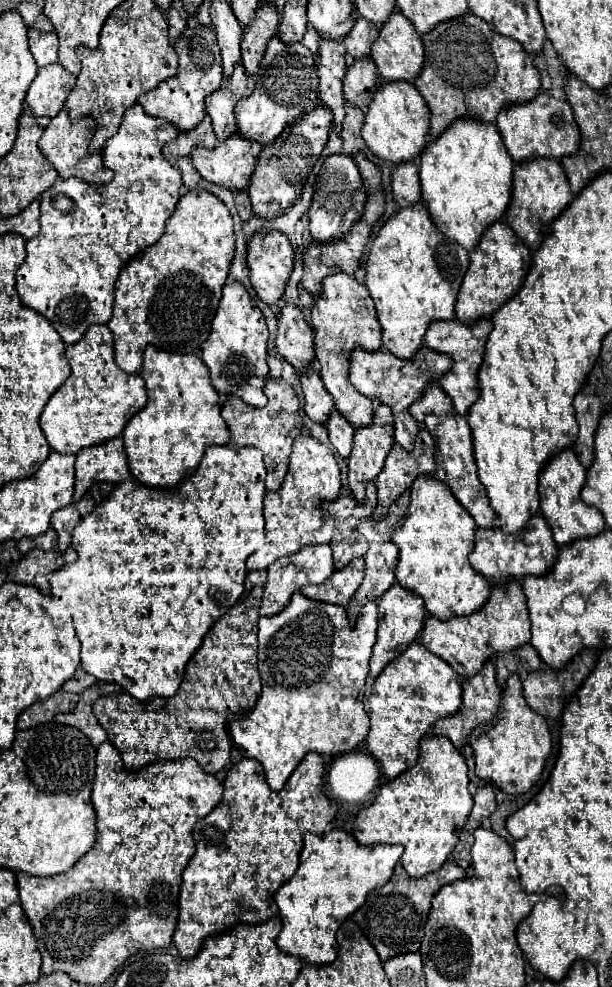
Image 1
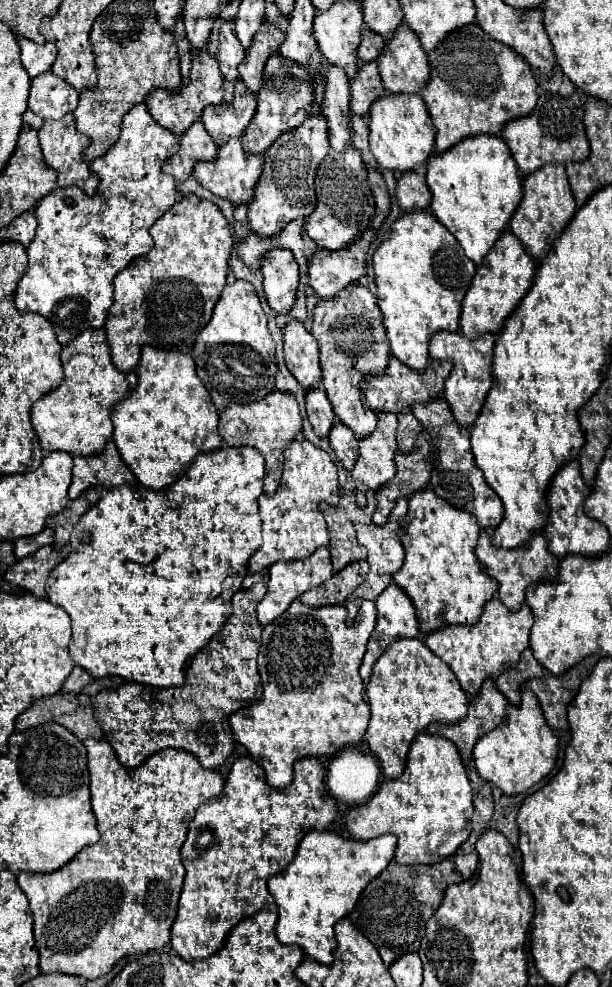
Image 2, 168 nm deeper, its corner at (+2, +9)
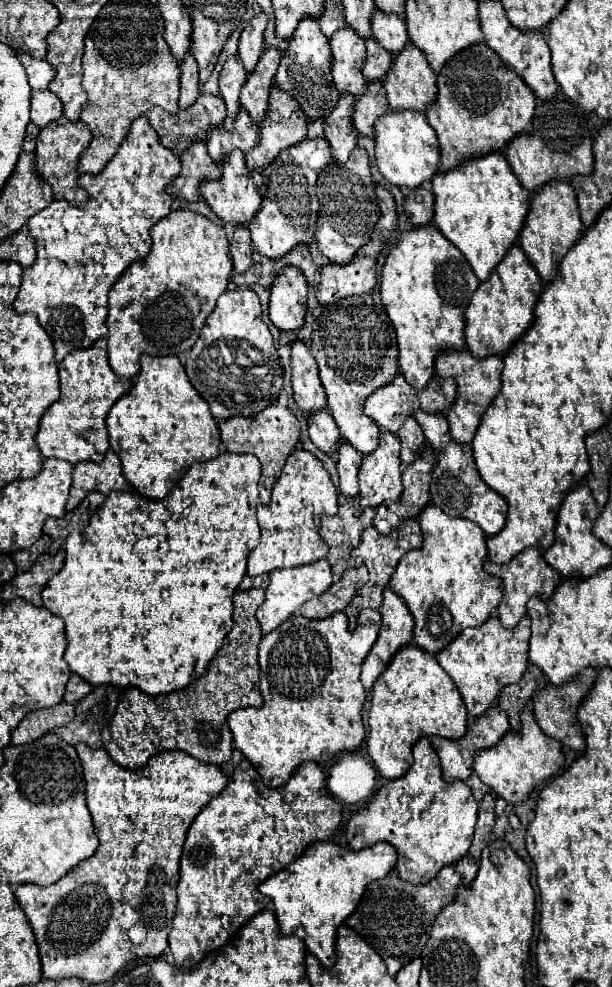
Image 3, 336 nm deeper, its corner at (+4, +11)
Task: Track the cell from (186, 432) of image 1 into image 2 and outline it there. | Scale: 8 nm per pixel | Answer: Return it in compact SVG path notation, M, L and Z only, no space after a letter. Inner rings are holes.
M144 345L136 375L138 387L132 391L130 397L120 401L112 413L114 443L120 451L122 461L130 467L140 485L158 491L172 485L198 453L214 451L222 447L224 441L218 433L218 411L212 399L208 399L208 389L200 383L200 377L196 375L196 363L190 355Z

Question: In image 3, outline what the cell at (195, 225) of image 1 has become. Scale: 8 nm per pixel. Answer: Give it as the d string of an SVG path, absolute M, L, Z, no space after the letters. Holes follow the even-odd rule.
M186 209L172 211L152 227L150 237L152 249L148 257L130 265L114 283L108 295L108 361L112 371L124 379L132 379L138 375L138 361L142 353L148 353L152 357L178 357L190 351L204 327L208 313L216 307L216 299L226 291L228 279L232 275L230 247L224 229L198 213Z

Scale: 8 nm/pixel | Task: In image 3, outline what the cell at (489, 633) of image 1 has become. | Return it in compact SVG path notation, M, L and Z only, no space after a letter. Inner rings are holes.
M526 615L518 627L502 627L498 617L490 617L482 627L470 627L462 631L450 647L436 655L438 663L452 677L460 695L468 707L470 719L484 715L496 701L498 693L512 683L522 679L522 673L528 667L528 641L530 641L530 617Z

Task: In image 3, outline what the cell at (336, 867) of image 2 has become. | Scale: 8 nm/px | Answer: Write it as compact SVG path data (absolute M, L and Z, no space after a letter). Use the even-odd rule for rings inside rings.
M312 843L302 857L262 881L260 891L274 903L276 919L282 933L302 935L306 947L320 959L324 967L336 963L336 929L354 913L362 893L370 881L386 877L396 865L392 845L376 843L362 851L350 851L334 843Z

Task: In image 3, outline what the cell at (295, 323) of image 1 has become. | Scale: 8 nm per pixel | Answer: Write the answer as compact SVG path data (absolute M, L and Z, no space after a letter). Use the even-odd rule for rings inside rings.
M296 341L292 345L292 389L294 389L294 401L302 409L304 417L312 415L318 409L326 407L326 393L322 389L316 361L310 353L310 347L302 341Z

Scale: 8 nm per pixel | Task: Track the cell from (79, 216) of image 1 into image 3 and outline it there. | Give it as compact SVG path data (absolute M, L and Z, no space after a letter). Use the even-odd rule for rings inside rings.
M142 115L138 121L132 123L128 137L122 141L120 149L108 161L102 173L86 175L86 193L90 195L90 201L84 207L70 207L64 201L54 201L48 209L30 217L28 229L36 243L36 263L24 269L20 293L14 301L14 311L36 313L38 323L44 327L44 331L50 335L54 343L56 361L62 361L70 351L88 349L90 345L94 345L96 339L108 335L106 329L108 291L132 263L148 255L152 245L150 227L170 213L172 197L166 193L166 187L170 185L170 181L174 181L174 177L178 177L178 173L180 173L178 157L170 153L170 149L162 147L152 125ZM54 209L60 211L56 211L56 219L48 221L50 223L56 221L56 225L44 223L46 217L52 217Z

